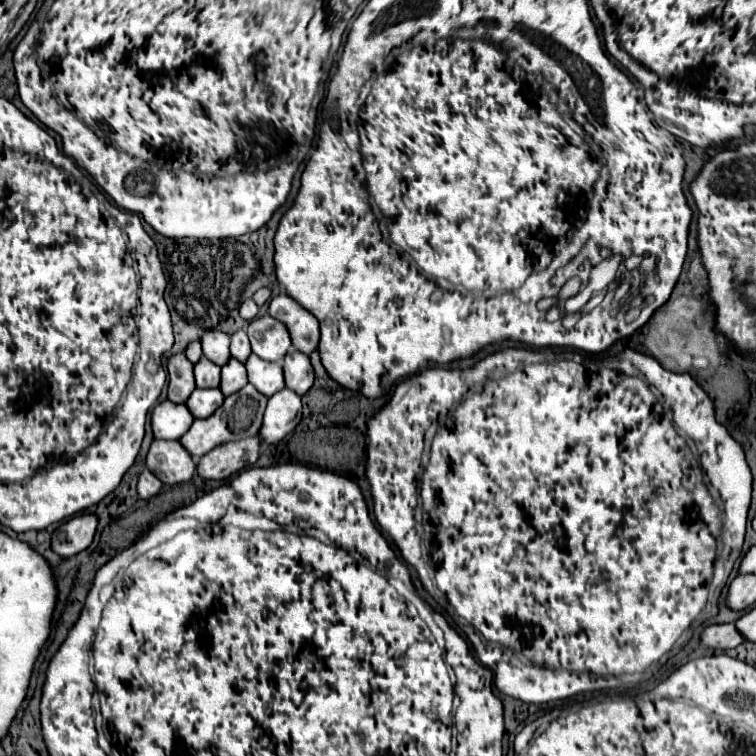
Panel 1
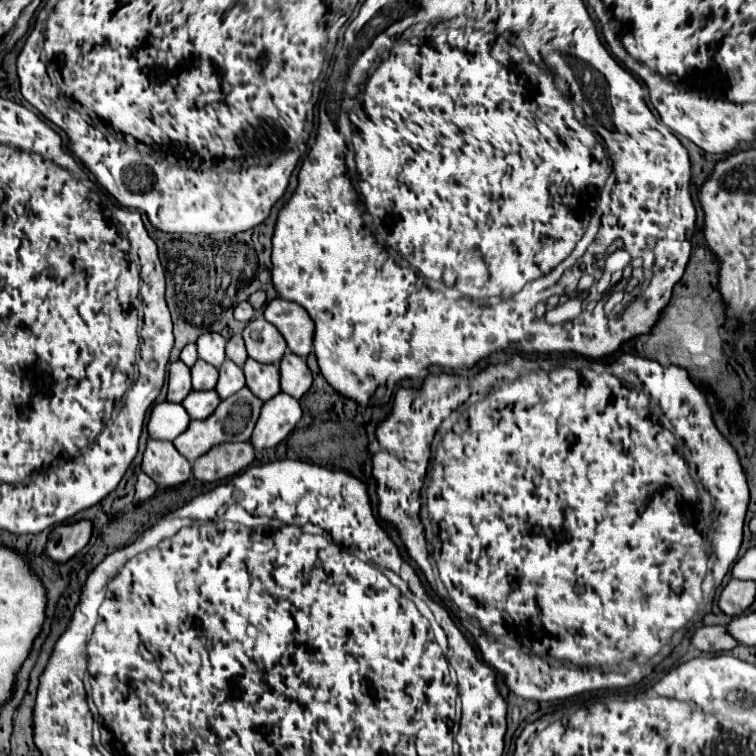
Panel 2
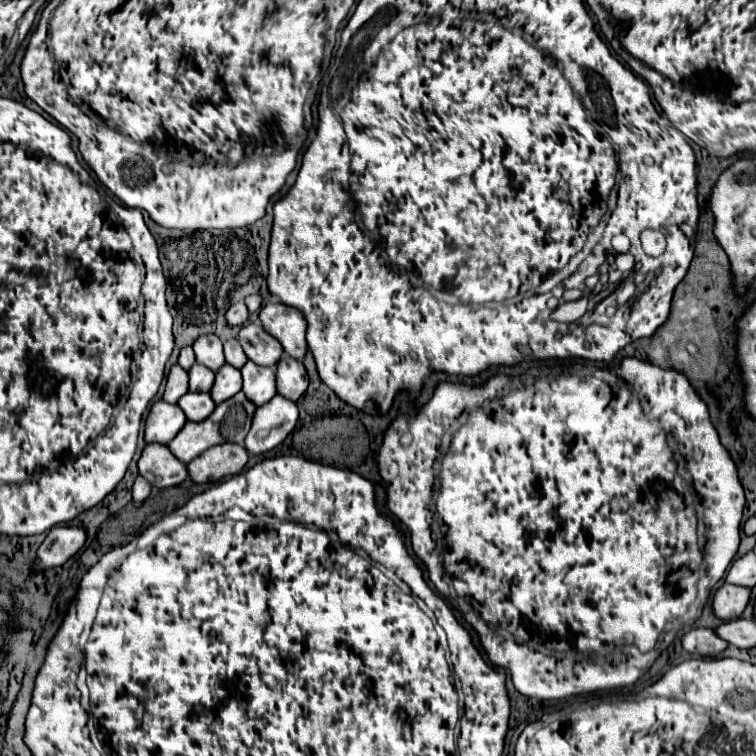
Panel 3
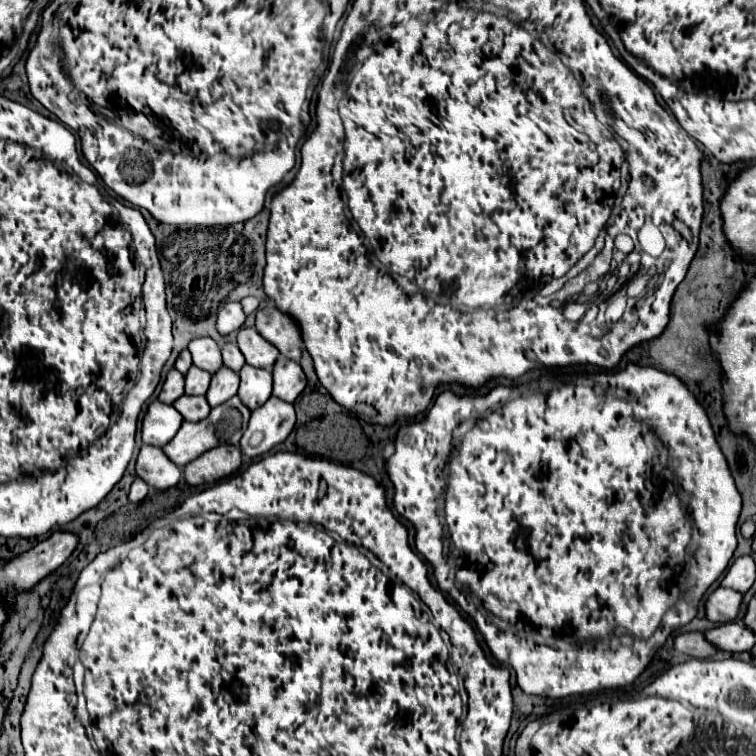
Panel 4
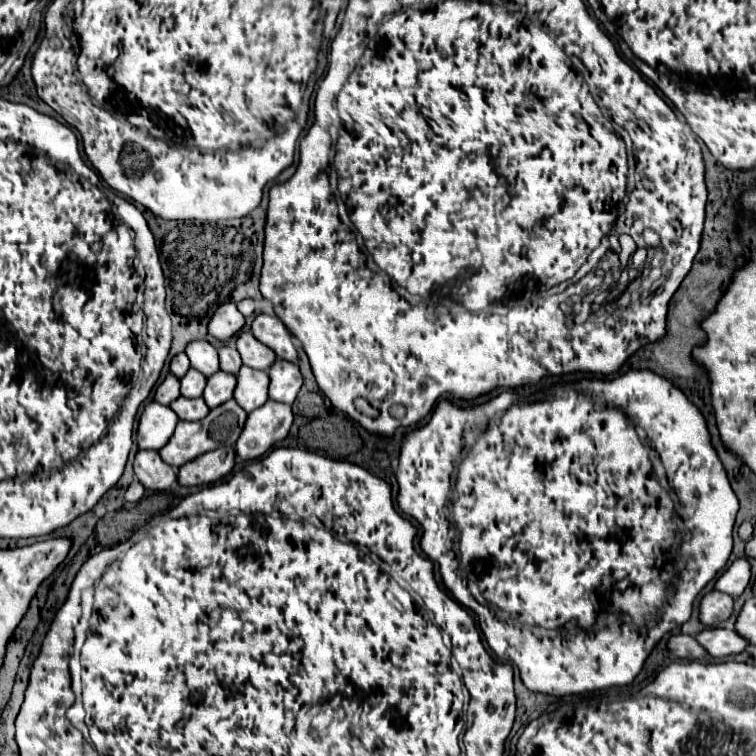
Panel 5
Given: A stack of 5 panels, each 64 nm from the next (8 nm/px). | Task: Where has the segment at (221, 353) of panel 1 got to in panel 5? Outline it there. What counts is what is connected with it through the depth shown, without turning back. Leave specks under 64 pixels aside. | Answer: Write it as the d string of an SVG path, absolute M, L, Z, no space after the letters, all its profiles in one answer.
M192 340L186 346L186 354L190 358L192 368L200 370L206 376L212 376L214 372L220 370L218 366L218 352L208 340Z

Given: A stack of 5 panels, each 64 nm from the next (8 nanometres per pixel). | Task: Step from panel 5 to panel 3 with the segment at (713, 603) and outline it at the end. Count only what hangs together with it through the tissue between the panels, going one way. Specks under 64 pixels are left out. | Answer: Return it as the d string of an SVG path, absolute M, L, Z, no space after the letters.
M724 584L716 596L714 596L714 614L722 620L734 620L734 618L740 618L744 608L748 606L750 602L750 588L748 586L730 586L730 584Z

